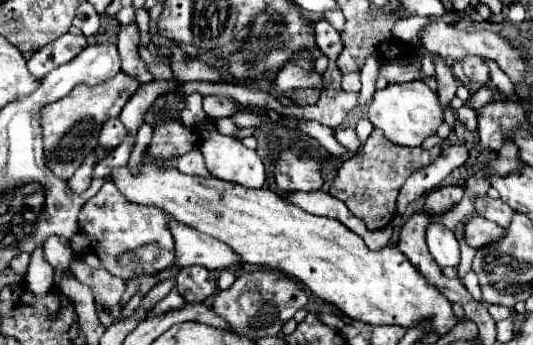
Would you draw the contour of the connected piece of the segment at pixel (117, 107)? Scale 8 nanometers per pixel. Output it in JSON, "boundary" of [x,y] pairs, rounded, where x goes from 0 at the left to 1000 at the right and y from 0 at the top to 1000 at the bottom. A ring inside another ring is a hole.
{"boundary":[[[225,200],[225,212],[195,235],[195,246],[143,246],[143,258],[135,258],[135,270],[128,270],[120,287],[86,304],[75,328],[75,345],[83,380],[86,467],[98,501],[116,519],[131,519],[139,496],[154,478],[158,455],[184,420],[184,386],[191,362],[203,345],[225,333],[229,310],[263,246],[266,241],[259,235],[259,223],[248,223]]]}

